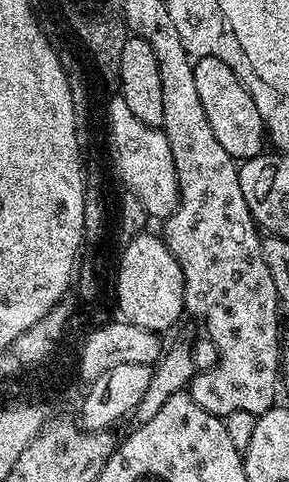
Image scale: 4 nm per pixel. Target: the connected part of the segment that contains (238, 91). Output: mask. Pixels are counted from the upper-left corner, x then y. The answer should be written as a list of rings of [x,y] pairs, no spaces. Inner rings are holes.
[[[198,57],[193,61],[193,74],[195,88],[199,91],[199,103],[203,103],[207,123],[211,123],[211,131],[215,131],[215,139],[219,139],[223,151],[235,159],[257,157],[266,148],[265,121],[261,118],[255,99],[244,89],[231,67],[218,57]]]

